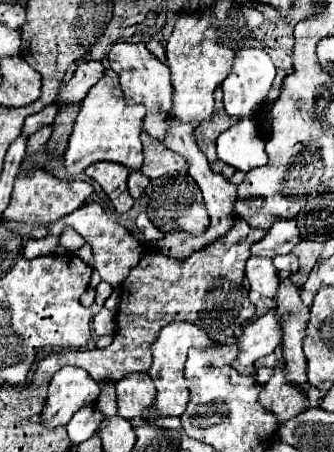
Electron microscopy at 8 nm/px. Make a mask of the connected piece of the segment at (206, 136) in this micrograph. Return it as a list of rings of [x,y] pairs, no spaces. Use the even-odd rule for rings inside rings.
[[[214,115],[210,121],[200,123],[200,125],[196,127],[196,131],[194,131],[196,141],[198,141],[200,149],[206,153],[206,157],[208,157],[212,169],[222,169],[220,173],[230,173],[232,169],[230,169],[228,165],[222,165],[222,163],[218,161],[218,157],[216,157],[216,137],[218,137],[224,129],[228,129],[230,125],[234,125],[234,123],[236,123],[236,117]]]

